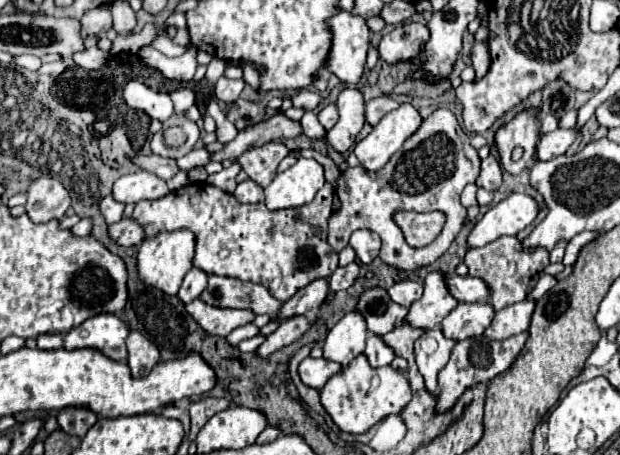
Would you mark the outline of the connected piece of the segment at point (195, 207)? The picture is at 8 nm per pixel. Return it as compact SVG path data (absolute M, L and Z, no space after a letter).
M194 181L186 187L168 193L156 201L140 201L134 209L134 221L144 225L146 237L154 237L162 231L176 231L176 229L190 229L196 235L196 255L194 267L202 269L204 273L216 273L224 277L236 277L242 281L252 281L264 285L276 299L288 301L298 289L306 287L310 281L320 277L330 277L338 267L338 253L326 243L326 223L332 213L332 185L326 183L314 197L310 205L302 205L296 209L282 209L270 211L264 203L256 205L242 205L236 201L234 195L224 193L218 187Z

